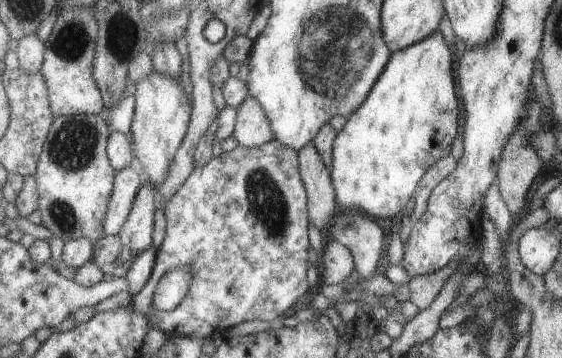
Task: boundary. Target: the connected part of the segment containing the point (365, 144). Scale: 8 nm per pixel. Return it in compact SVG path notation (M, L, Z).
M442 33L418 41L393 53L382 75L370 89L366 101L347 117L344 129L333 144L331 179L339 208L364 213L372 218L392 218L404 211L424 174L442 157L451 153L452 141L460 129L460 105L452 67L452 51Z

